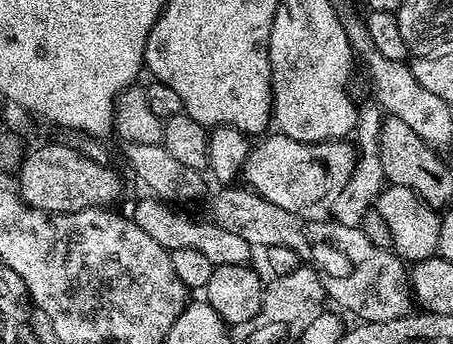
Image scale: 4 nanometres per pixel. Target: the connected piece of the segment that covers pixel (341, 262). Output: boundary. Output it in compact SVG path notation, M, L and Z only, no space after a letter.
M224 186L214 195L210 214L214 224L242 236L253 249L269 246L293 249L300 260L321 277L326 298L334 301L338 310L346 309L362 322L395 319L410 312L411 297L403 288L407 277L406 266L396 253L375 247L360 227L341 226L334 219L303 219L301 215L292 214L263 199L253 190L235 186Z

